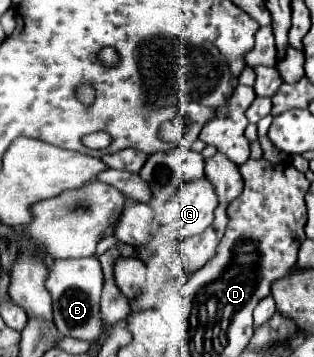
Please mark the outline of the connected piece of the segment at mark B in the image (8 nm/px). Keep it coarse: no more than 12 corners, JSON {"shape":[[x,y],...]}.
{"shape":[[95,255],[55,261],[45,287],[63,337],[101,335]]}

